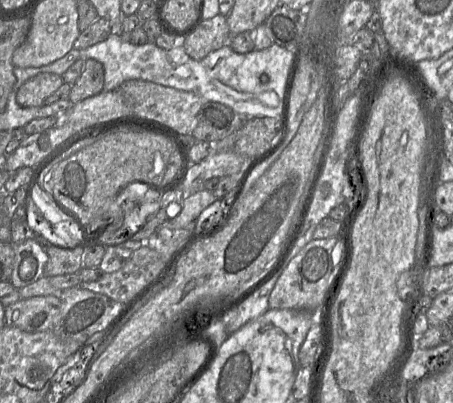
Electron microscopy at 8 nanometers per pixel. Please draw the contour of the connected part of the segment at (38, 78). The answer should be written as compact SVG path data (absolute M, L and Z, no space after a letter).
M43 72L28 79L17 91L16 98L23 107L40 107L57 91L64 81L62 76Z

